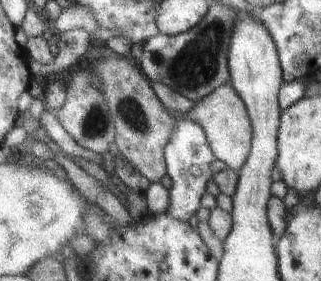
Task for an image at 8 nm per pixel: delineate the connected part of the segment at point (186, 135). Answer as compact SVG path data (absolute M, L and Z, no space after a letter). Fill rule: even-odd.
M189 114L179 116L177 122L177 130L171 138L171 142L165 148L168 172L174 182L174 187L170 190L171 205L168 209L169 214L173 214L173 218L183 220L189 224L189 220L193 214L197 214L202 207L201 200L207 194L209 182L216 177L213 170L213 162L217 162L218 158L211 148L209 138L205 132L205 128L201 126L201 122L197 122L195 118L191 118Z

